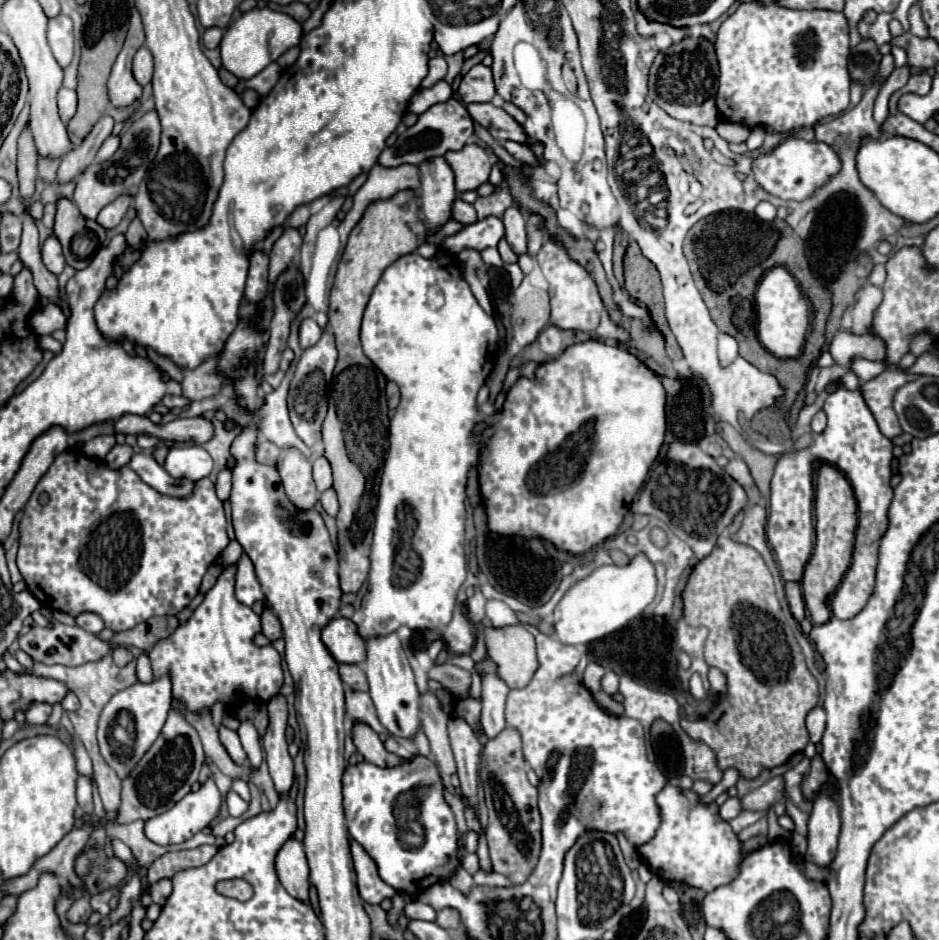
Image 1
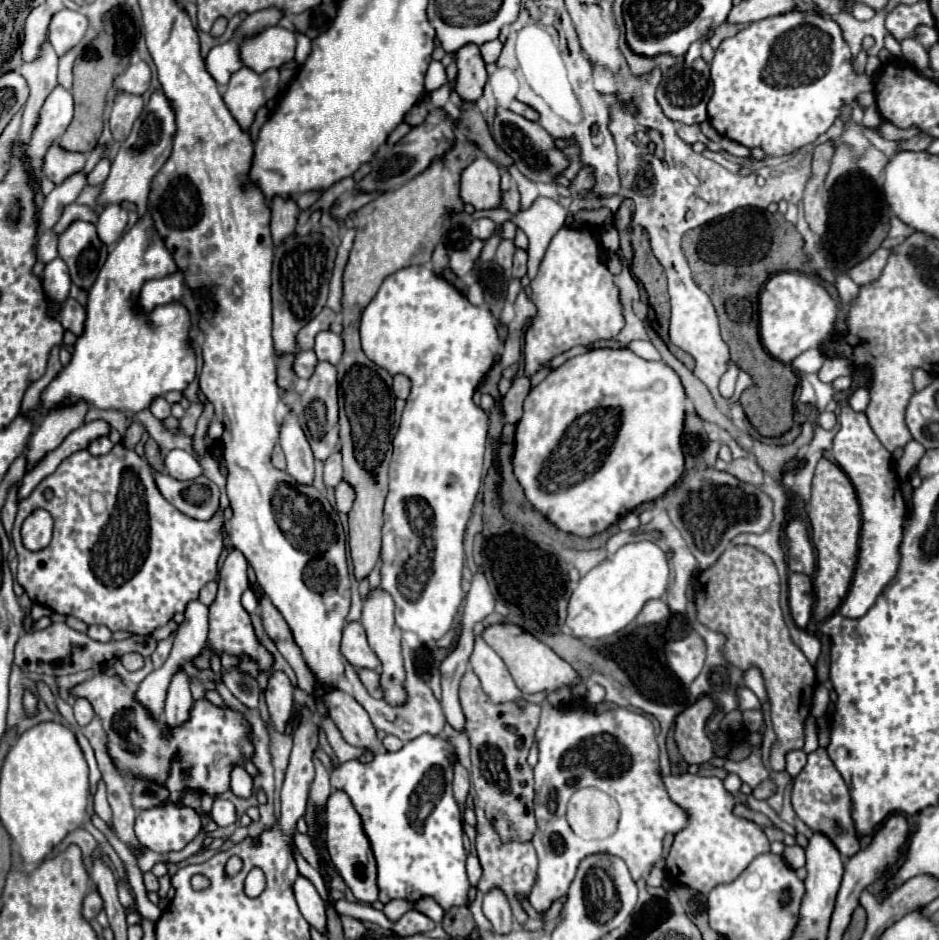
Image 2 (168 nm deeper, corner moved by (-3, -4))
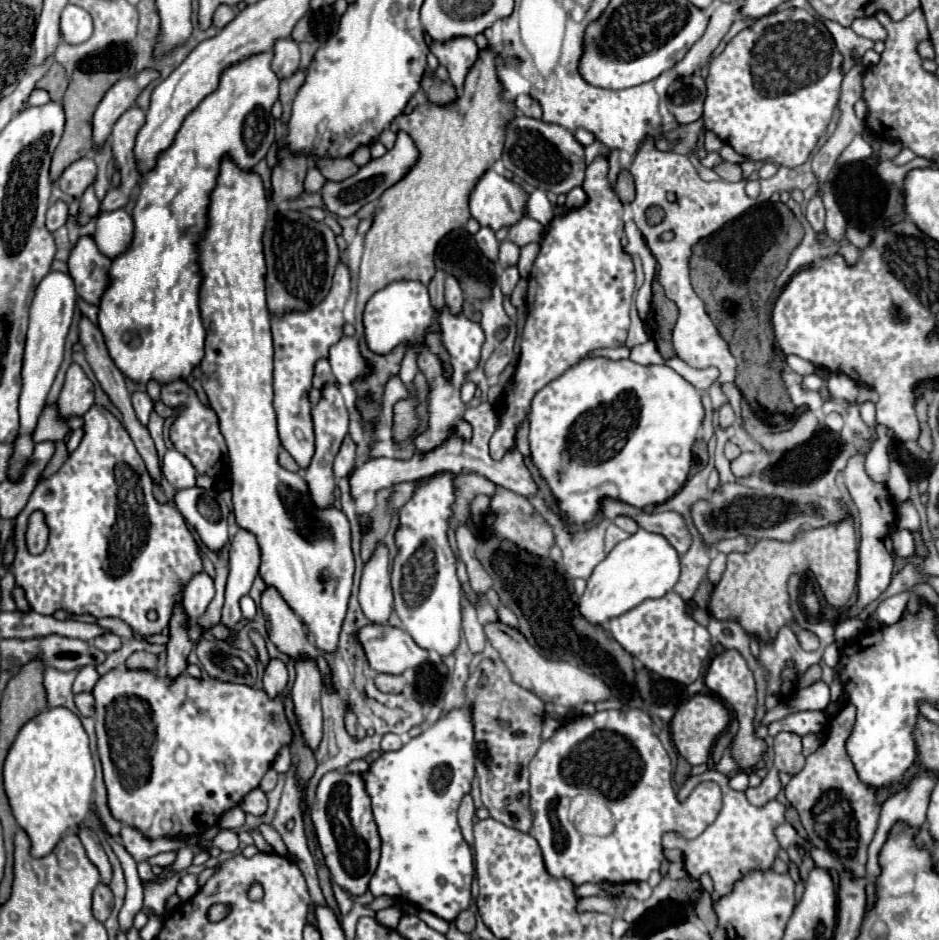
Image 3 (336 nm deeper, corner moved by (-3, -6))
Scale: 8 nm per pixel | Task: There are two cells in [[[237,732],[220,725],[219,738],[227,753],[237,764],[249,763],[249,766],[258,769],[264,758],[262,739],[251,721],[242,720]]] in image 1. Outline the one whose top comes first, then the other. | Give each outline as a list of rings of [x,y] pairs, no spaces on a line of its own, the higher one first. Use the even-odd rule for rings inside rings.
[[[242,720],[237,733],[244,751],[247,754],[247,763],[254,769],[258,769],[264,758],[262,739],[257,734],[257,729],[251,721]]]
[[[220,725],[219,738],[234,762],[237,764],[247,763],[247,754],[243,749],[237,732],[230,730],[230,728],[224,725]]]

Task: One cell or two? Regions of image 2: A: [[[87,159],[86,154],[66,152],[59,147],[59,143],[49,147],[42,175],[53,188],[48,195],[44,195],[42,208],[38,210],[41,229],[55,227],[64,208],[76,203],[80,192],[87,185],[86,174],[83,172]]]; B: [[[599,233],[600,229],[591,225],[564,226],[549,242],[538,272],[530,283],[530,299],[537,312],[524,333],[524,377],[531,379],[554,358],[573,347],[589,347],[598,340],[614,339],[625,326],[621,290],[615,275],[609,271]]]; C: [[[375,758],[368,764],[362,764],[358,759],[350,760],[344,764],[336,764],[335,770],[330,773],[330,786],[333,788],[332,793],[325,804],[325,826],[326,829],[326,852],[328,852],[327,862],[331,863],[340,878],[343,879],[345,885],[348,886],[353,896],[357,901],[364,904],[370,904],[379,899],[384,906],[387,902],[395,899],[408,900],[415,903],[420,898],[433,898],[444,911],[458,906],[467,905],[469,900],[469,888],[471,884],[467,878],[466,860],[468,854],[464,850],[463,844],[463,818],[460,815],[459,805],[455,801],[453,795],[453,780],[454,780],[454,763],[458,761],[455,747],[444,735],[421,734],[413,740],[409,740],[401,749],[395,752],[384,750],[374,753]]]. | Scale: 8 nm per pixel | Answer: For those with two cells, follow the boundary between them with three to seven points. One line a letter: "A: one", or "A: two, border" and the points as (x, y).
A: two, border (82, 171), (69, 175), (61, 183), (53, 186)
B: one
C: two, border (333, 789), (342, 789), (360, 816), (363, 831), (370, 842), (375, 860), (378, 898)

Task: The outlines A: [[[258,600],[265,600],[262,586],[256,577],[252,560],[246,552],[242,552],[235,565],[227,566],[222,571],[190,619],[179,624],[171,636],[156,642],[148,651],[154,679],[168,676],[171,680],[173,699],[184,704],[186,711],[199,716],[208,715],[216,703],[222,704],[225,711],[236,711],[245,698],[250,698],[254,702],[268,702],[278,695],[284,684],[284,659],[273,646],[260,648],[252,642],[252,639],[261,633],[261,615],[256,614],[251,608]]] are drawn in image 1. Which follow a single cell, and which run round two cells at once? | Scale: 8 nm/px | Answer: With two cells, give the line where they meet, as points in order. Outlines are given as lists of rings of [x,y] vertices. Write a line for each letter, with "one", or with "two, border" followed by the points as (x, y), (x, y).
A: two, border (235, 564), (234, 594), (243, 604), (250, 607)

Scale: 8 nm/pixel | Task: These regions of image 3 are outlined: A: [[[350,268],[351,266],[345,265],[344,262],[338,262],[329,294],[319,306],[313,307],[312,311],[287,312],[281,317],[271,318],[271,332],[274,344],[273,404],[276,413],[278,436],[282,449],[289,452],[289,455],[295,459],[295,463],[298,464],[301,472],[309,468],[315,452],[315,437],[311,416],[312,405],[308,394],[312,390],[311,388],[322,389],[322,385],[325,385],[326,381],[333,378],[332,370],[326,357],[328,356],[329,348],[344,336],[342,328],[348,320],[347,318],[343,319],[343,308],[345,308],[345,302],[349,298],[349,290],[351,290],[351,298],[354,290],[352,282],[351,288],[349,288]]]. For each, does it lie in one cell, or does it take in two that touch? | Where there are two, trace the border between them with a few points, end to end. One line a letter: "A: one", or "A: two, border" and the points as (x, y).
A: two, border (325, 358), (321, 357), (314, 364), (311, 378), (312, 387)

